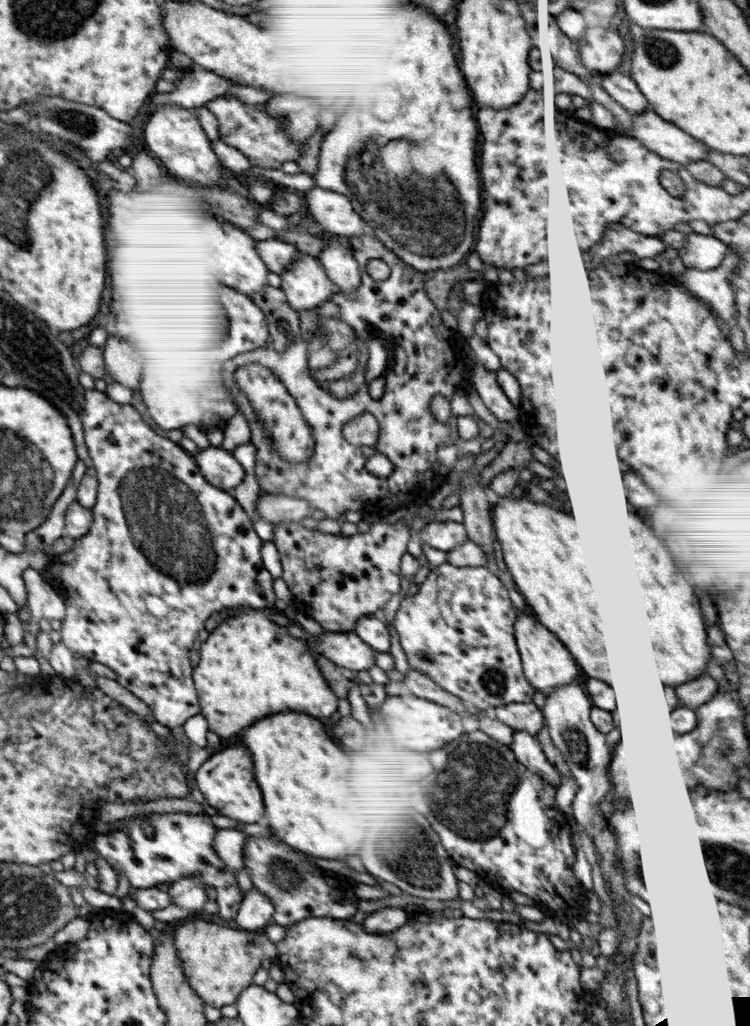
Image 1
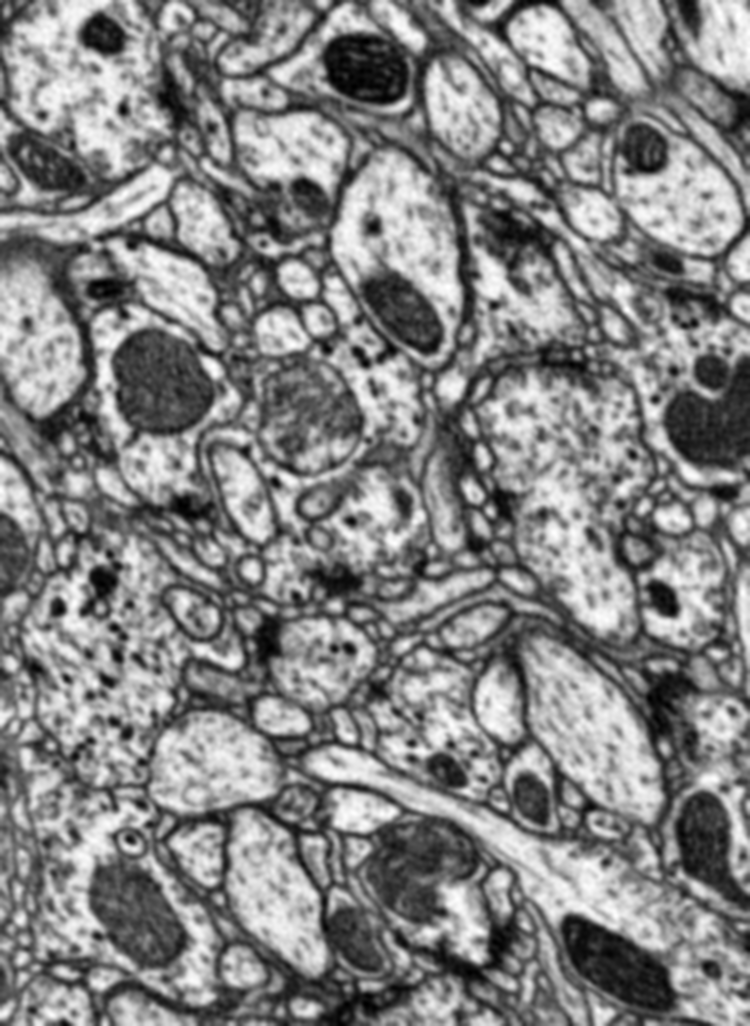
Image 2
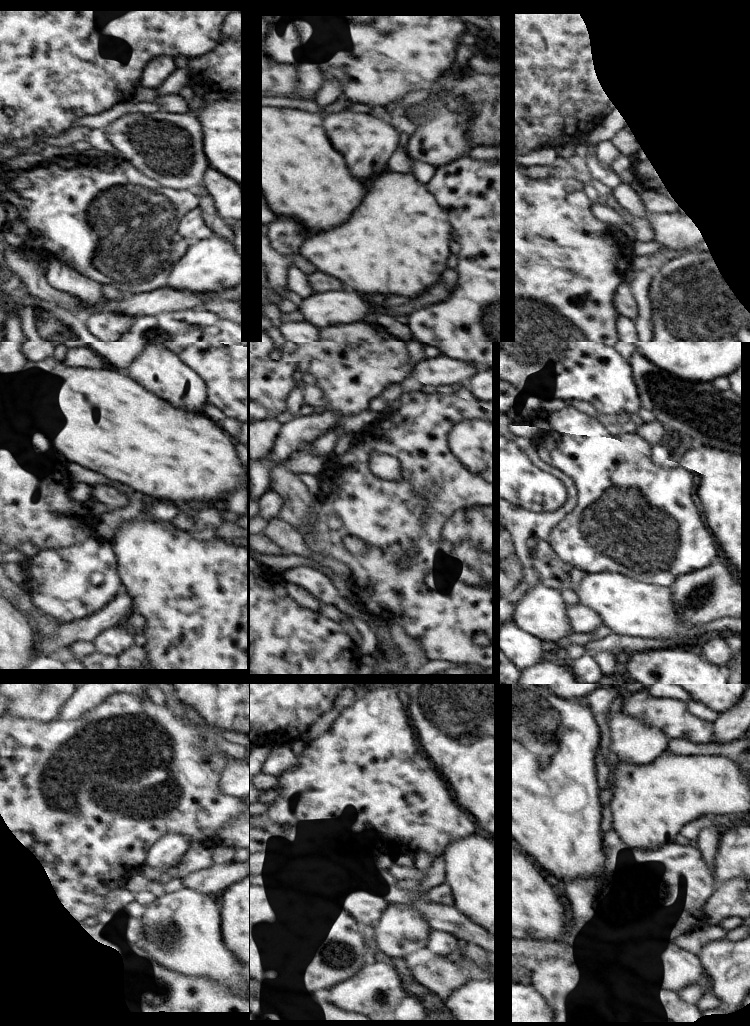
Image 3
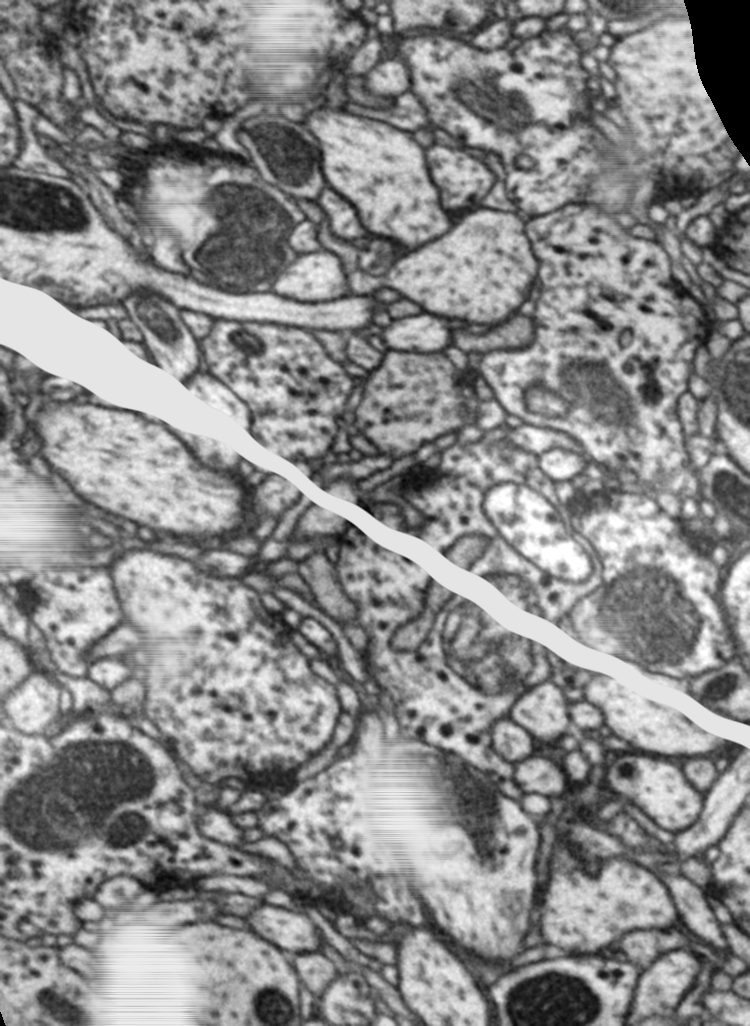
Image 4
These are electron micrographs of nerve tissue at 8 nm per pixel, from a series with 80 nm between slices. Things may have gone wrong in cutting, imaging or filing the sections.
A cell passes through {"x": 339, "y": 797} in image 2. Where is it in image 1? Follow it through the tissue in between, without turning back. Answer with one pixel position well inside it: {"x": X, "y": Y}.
{"x": 417, "y": 726}

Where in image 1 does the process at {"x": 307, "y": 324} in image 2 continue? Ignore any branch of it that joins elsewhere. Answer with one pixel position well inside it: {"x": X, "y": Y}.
{"x": 339, "y": 262}

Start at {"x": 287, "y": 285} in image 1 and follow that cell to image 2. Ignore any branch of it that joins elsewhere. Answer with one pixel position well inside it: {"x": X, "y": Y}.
{"x": 278, "y": 331}

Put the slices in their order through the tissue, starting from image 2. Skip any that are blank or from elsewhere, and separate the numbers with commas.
2, 4, 3, 1

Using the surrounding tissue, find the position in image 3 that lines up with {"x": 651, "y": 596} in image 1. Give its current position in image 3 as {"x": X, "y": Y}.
{"x": 124, "y": 445}

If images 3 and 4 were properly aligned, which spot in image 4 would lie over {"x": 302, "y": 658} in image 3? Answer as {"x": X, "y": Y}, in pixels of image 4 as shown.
{"x": 294, "y": 711}

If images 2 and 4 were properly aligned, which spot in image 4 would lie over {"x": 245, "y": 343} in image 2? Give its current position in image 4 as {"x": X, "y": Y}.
{"x": 576, "y": 694}

